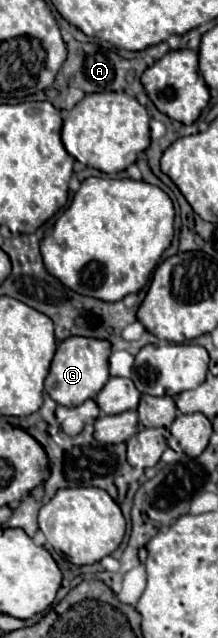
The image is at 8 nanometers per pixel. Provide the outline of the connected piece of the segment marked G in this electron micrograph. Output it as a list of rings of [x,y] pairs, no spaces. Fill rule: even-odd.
[[[70,336],[58,342],[56,356],[52,360],[50,374],[46,378],[46,392],[52,400],[62,406],[80,406],[88,398],[96,398],[98,392],[108,382],[108,358],[110,358],[110,344],[106,340],[86,338],[86,336]]]

